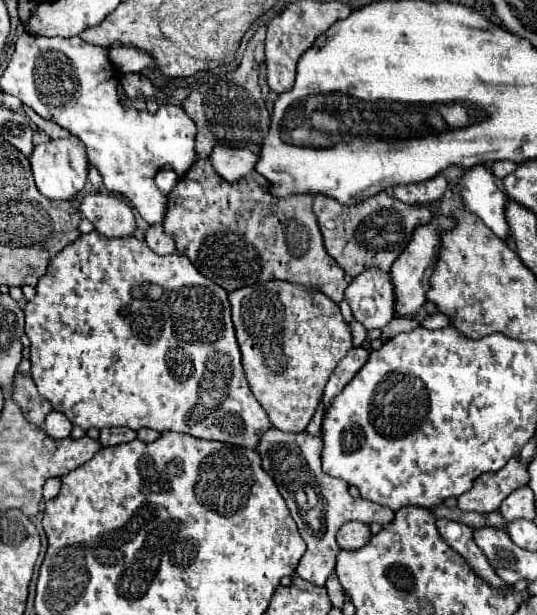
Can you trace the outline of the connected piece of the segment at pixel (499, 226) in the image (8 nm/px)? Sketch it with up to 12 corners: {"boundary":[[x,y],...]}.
{"boundary":[[484,165],[464,171],[464,207],[508,239],[508,197]]}

